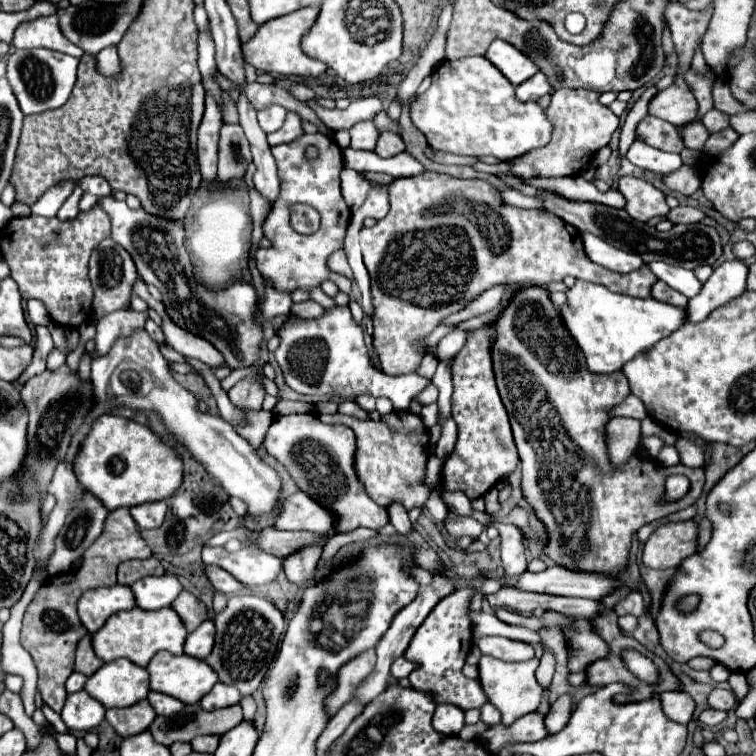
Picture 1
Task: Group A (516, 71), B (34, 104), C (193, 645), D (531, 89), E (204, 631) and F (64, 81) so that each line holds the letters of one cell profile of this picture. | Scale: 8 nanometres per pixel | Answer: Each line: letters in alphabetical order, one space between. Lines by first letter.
A
B F
C E
D

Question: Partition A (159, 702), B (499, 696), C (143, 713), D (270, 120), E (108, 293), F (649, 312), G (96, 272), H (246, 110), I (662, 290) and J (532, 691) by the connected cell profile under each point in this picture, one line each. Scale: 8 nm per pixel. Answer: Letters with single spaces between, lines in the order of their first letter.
A
B J
C
D
E G
F
H
I

